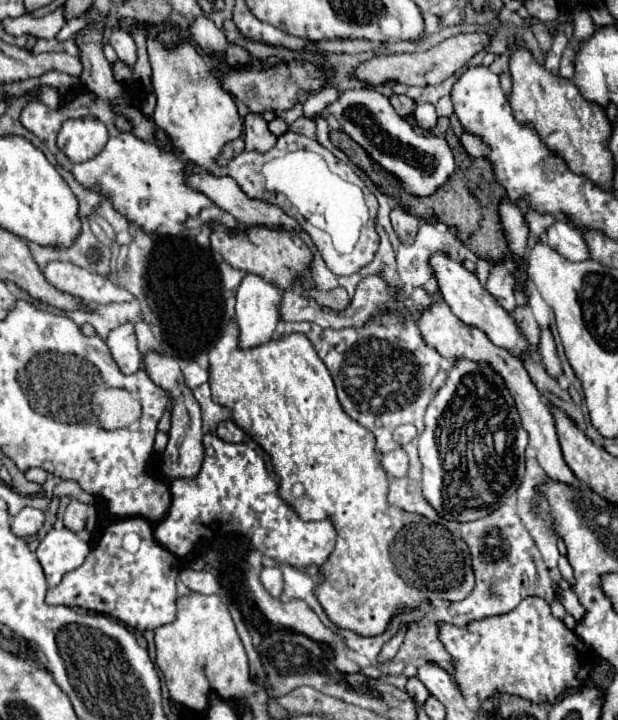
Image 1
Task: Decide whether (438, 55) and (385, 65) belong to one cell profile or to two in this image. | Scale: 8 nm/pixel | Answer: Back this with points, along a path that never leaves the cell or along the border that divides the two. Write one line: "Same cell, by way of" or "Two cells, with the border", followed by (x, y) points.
Same cell, by way of (411, 61)

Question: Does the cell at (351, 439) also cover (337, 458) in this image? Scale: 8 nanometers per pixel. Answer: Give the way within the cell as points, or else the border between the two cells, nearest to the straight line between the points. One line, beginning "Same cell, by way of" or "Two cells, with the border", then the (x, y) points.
Same cell, by way of (350, 451)

